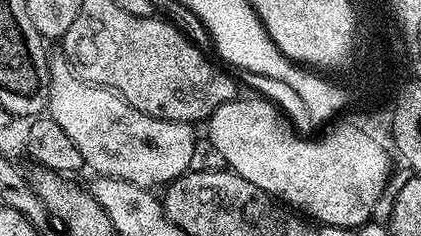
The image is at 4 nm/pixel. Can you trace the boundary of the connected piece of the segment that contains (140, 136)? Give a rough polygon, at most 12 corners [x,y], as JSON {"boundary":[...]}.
{"boundary":[[49,65],[47,115],[82,165],[153,190],[194,167],[190,121]]}

